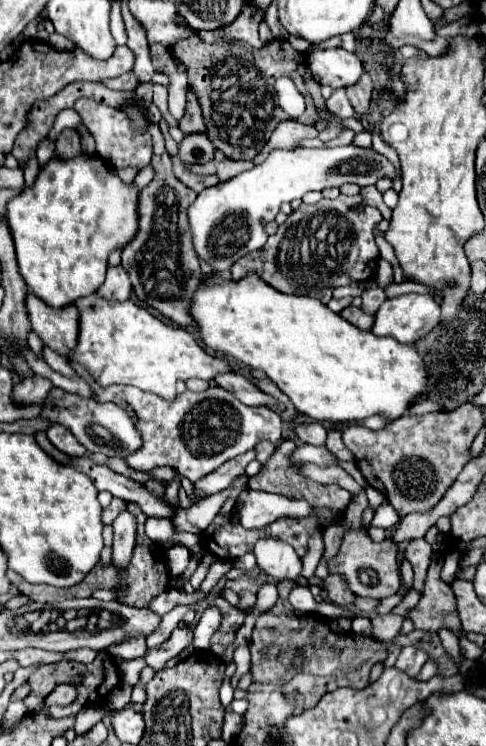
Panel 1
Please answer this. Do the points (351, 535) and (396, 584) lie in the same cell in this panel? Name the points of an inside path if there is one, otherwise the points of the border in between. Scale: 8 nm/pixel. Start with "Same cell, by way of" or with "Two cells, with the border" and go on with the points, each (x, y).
Same cell, by way of (381, 572)

